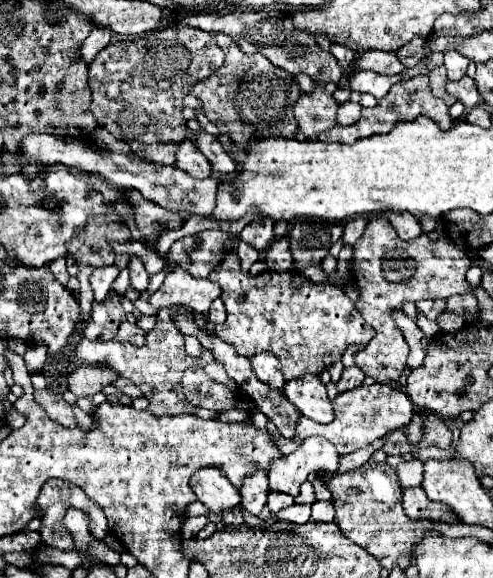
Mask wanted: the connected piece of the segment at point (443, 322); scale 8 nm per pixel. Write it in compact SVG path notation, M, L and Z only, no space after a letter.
M443 311L435 321L437 321L437 325L439 325L439 329L443 333L457 333L457 331L461 331L465 327L463 317L459 317L455 313L447 313L447 311Z

